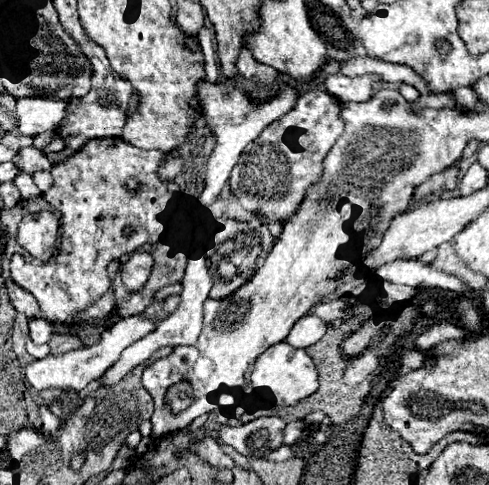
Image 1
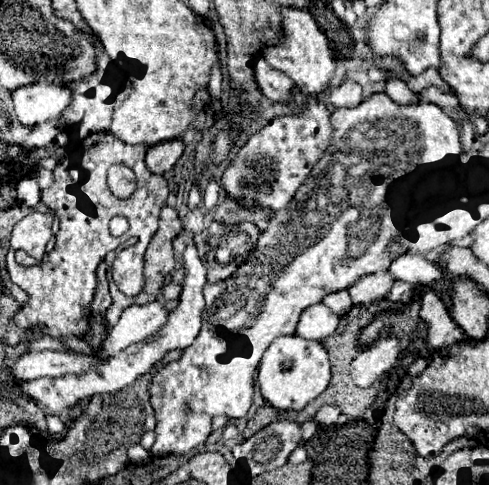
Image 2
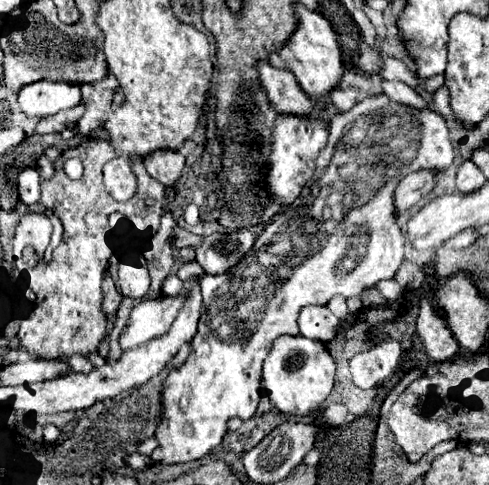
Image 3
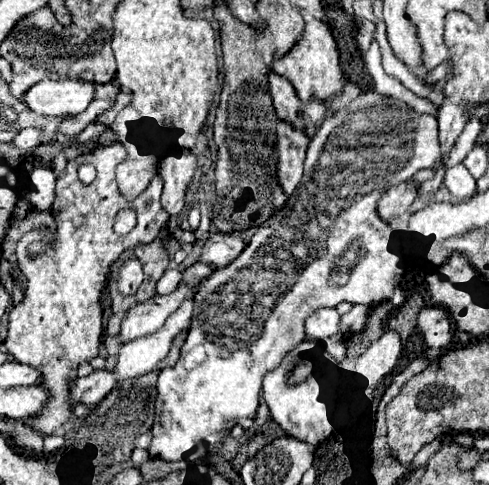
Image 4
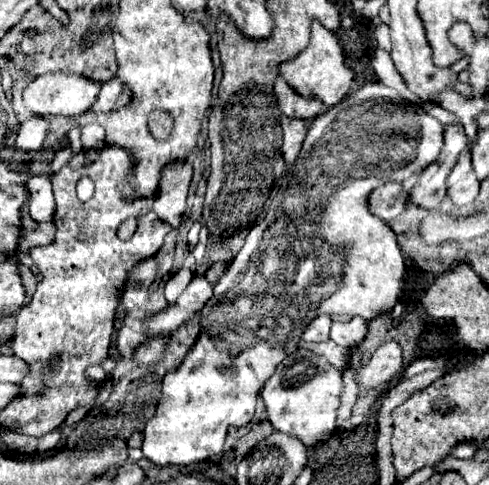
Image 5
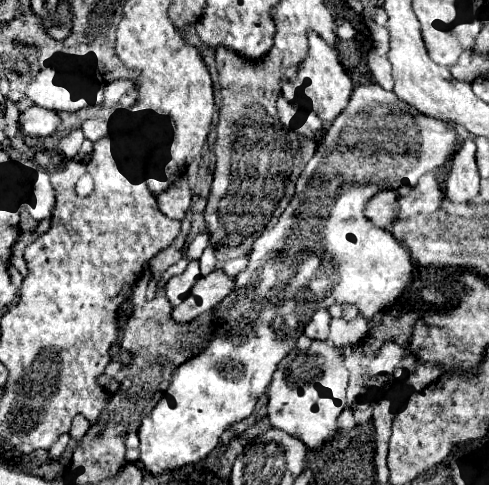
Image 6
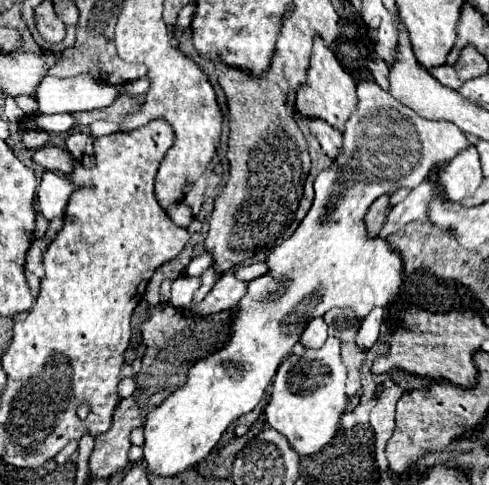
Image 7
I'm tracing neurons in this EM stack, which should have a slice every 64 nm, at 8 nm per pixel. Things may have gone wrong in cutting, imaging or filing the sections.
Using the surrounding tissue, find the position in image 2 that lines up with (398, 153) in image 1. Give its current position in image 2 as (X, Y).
(394, 154)

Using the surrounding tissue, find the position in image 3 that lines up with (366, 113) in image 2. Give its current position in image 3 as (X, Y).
(369, 112)

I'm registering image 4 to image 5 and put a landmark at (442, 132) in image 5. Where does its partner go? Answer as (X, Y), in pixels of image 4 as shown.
(437, 131)

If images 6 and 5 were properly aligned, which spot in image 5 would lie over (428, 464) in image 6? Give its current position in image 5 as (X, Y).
(432, 462)

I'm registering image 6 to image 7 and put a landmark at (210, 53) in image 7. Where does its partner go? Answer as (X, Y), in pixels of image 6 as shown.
(211, 57)

